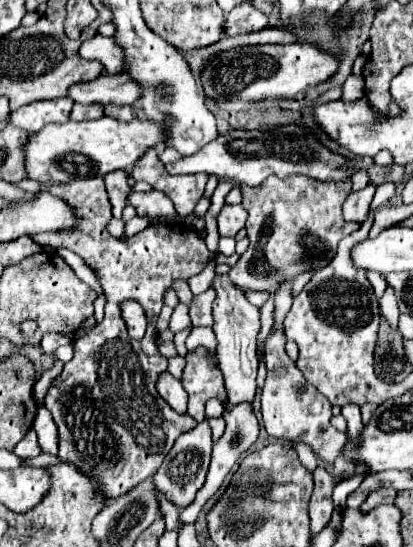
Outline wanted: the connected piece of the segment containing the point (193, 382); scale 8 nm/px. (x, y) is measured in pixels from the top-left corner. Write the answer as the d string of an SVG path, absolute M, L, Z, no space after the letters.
M203 347L189 350L185 360L187 366L183 370L183 386L189 390L189 414L193 418L203 418L203 408L209 398L219 398L221 402L225 400L223 375L219 368L203 362L211 361L210 353Z

